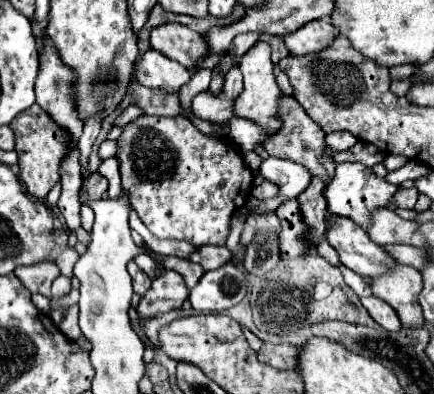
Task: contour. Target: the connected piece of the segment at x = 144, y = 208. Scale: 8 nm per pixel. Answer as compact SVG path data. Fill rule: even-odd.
M143 115L139 119L135 119L133 123L125 125L123 135L117 139L119 141L119 163L121 163L121 185L123 189L129 193L133 207L139 215L139 219L145 223L145 227L159 239L185 239L191 241L195 245L225 245L225 239L229 235L229 223L233 217L233 211L243 207L249 199L249 191L251 191L251 181L253 181L253 171L249 171L249 167L245 165L241 153L237 147L233 147L233 143L229 143L227 139L211 139L205 137L203 133L197 131L197 127L183 115L177 117L151 117L151 115Z

